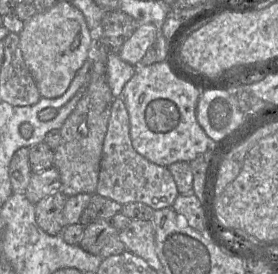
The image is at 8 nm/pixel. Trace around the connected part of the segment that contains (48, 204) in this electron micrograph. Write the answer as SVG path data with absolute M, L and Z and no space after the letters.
M61 191L53 192L35 204L35 217L38 226L51 236L61 235L65 228L63 215L66 198Z

